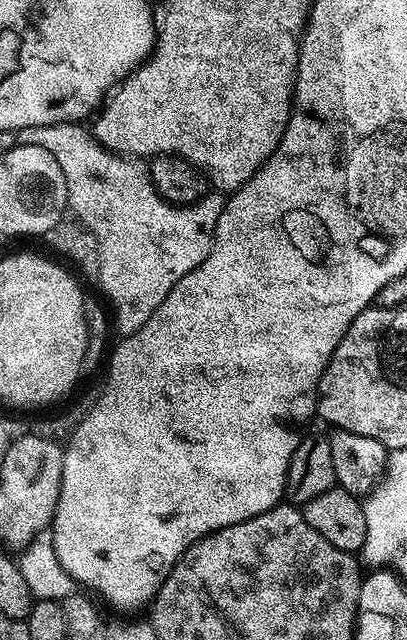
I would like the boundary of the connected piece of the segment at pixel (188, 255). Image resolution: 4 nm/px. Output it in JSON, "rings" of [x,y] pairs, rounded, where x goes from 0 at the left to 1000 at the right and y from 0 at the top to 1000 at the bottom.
{"rings":[[[140,191],[125,197],[71,197],[39,203],[49,228],[106,228],[138,244],[167,288],[167,314],[179,313],[192,333],[229,355],[248,373],[251,409],[236,419],[241,441],[260,458],[258,470],[275,486],[275,503],[290,508],[292,523],[307,525],[342,516],[393,481],[403,463],[423,456],[432,438],[472,419],[482,419],[526,386],[526,358],[541,344],[550,320],[543,302],[506,303],[479,313],[469,322],[425,322],[388,305],[391,292],[378,278],[359,277],[356,252],[346,245],[297,239],[241,220],[209,195],[189,191]]]}

